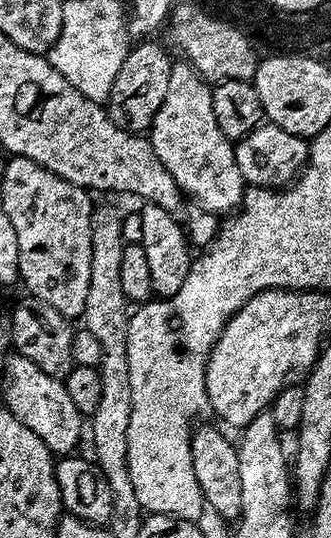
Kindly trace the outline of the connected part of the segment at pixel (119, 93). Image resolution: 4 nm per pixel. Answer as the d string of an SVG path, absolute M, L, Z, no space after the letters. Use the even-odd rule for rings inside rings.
M142 39L138 45L129 50L120 67L120 75L116 75L116 83L112 83L112 91L108 102L108 112L112 120L122 129L139 135L145 134L156 119L156 111L160 111L160 103L164 103L164 95L168 95L168 75L172 64L172 57L166 54L162 45L157 45L154 39Z

